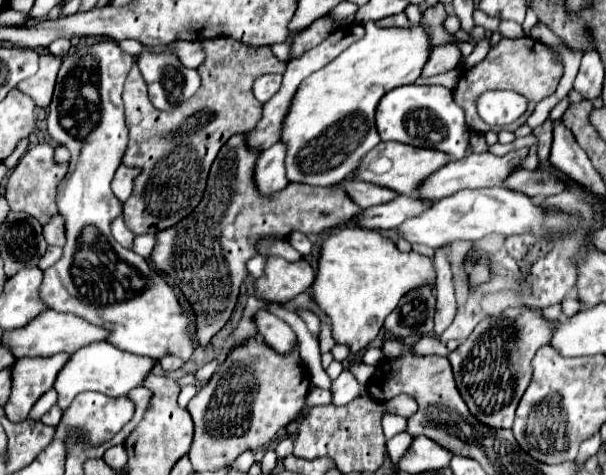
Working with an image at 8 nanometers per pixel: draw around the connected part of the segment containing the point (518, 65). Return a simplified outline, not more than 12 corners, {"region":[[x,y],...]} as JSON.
{"region":[[529,36],[501,38],[461,72],[453,98],[467,126],[485,134],[475,104],[513,90],[529,102],[555,94],[561,62]]}

